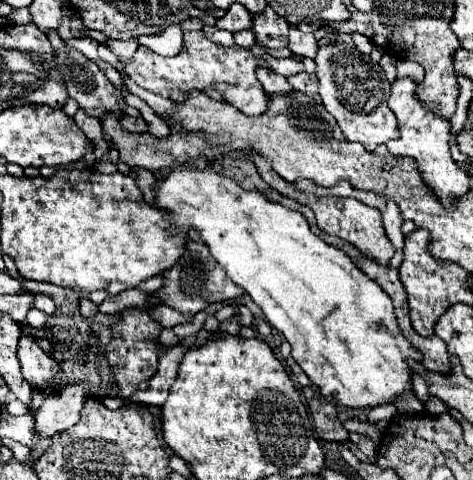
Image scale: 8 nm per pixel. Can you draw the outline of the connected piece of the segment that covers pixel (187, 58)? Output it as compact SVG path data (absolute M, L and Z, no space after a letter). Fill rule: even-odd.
M186 31L184 33L184 47L178 55L174 57L162 57L152 53L146 47L138 47L136 55L126 63L126 73L128 77L140 85L146 91L158 93L166 99L182 103L188 99L188 93L194 89L206 89L214 87L226 103L234 105L242 113L250 115L260 115L268 107L268 95L262 91L260 81L256 79L256 67L268 67L268 63L260 57L254 57L248 47L222 47L212 43L202 31Z

